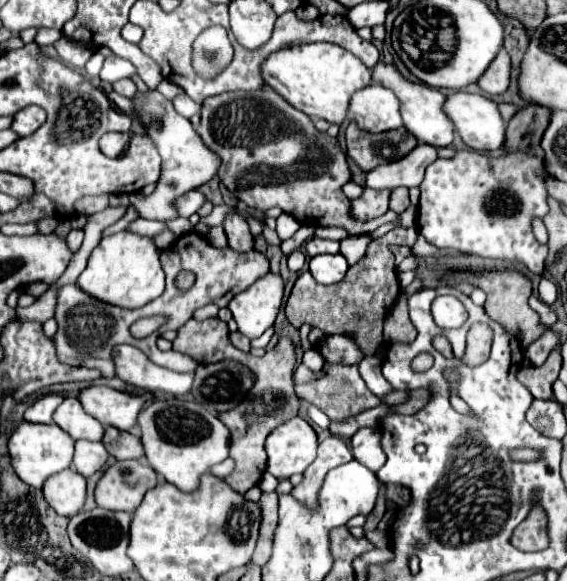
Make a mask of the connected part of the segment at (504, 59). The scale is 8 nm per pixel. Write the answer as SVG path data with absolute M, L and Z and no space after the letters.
M502 48L492 64L486 68L482 78L478 80L478 86L488 94L504 94L510 82L510 56Z

